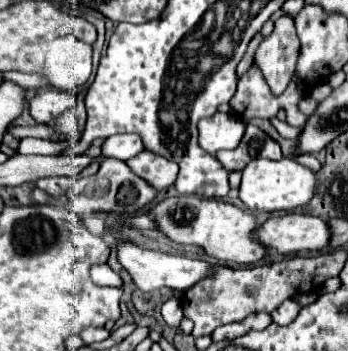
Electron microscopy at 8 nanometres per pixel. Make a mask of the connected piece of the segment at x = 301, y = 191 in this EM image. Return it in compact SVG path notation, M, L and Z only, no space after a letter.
M282 158L278 162L270 160L254 160L242 170L242 184L240 184L240 200L252 210L260 212L290 212L294 208L300 208L308 204L314 196L316 188L316 174L298 164L296 158Z

